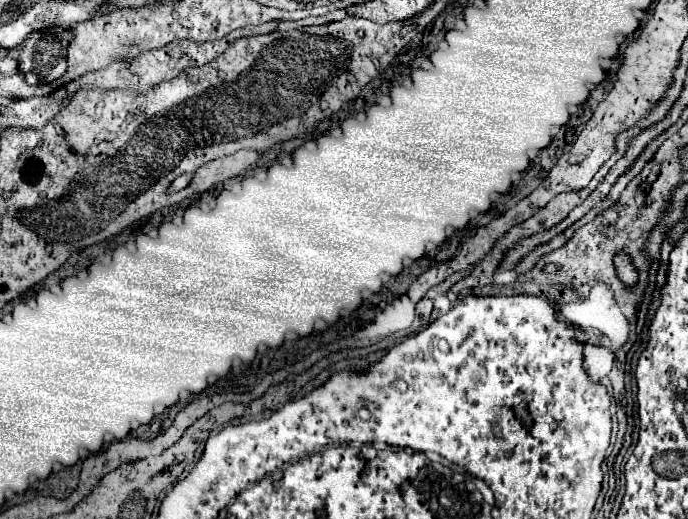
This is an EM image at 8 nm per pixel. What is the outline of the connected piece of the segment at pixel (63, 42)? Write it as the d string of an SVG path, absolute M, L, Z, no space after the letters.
M55 25L53 29L39 29L29 35L19 47L9 49L7 57L19 63L19 69L29 85L53 83L67 73L67 47L73 41L69 27Z

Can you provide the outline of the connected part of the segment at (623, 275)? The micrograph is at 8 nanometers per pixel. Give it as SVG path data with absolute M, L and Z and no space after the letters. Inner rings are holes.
M617 251L613 261L615 261L615 271L617 271L617 277L621 279L621 283L629 289L635 287L637 281L639 281L639 275L637 275L637 269L633 267L633 263L631 263L631 257L625 251Z

